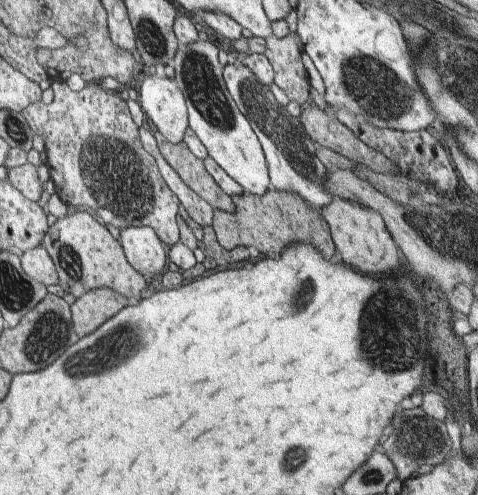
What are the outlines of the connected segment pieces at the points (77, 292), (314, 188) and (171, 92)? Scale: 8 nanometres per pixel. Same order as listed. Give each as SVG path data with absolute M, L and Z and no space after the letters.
M86 211L58 218L49 226L41 244L59 271L59 285L65 294L80 298L89 290L108 287L122 294L127 300L140 299L147 288L148 280L130 266L126 260L122 245L112 234Z
M228 63L223 68L223 77L228 92L238 108L246 115L248 122L252 125L252 130L260 140L272 188L298 195L312 208L322 209L326 204L330 204L334 197L324 188L323 178L327 174L324 164L315 154L302 152L302 148L298 146L300 136L306 134L299 117L290 115L286 106L279 104L274 98L270 87L262 84L250 68Z
M161 72L141 75L137 85L138 100L145 117L150 118L158 134L172 144L183 141L189 127L184 95L175 80Z

